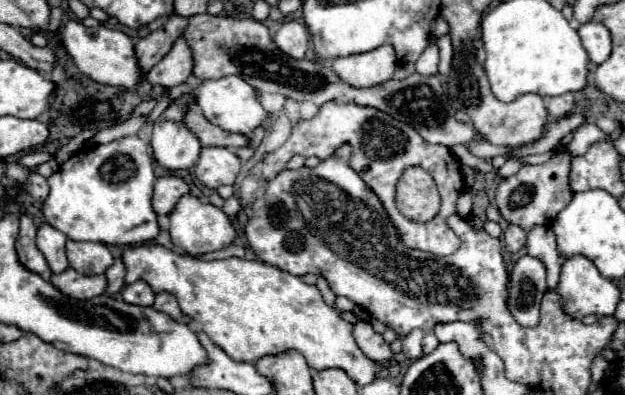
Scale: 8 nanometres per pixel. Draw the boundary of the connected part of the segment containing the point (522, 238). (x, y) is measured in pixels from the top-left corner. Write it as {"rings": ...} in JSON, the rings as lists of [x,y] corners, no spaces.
{"rings":[[[508,225],[508,229],[504,231],[504,245],[508,253],[518,253],[526,245],[526,231],[518,225]]]}

